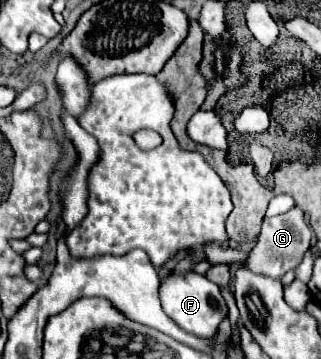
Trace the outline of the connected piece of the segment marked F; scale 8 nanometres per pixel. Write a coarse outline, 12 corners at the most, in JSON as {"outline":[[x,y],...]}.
{"outline":[[193,270],[159,286],[165,314],[211,338],[227,314],[219,286]]}

